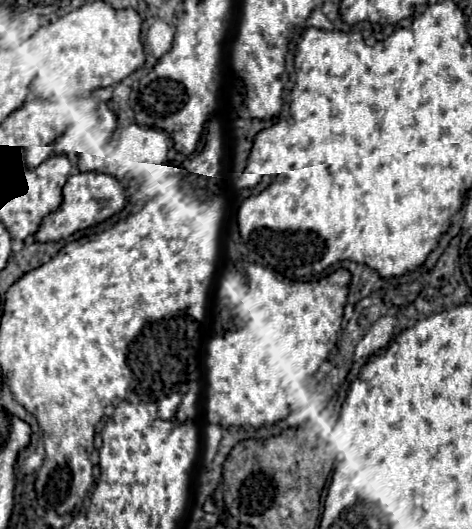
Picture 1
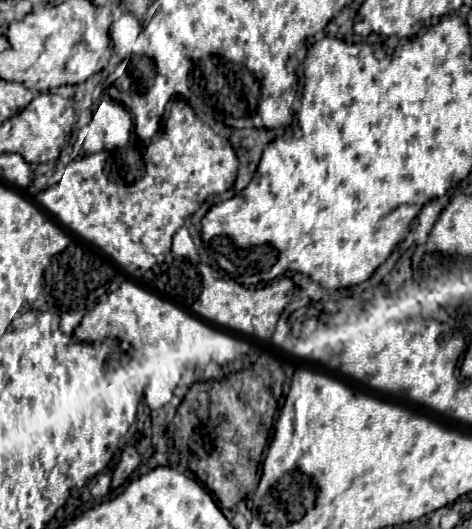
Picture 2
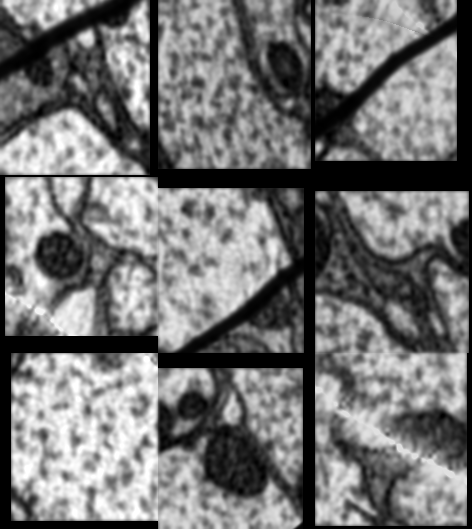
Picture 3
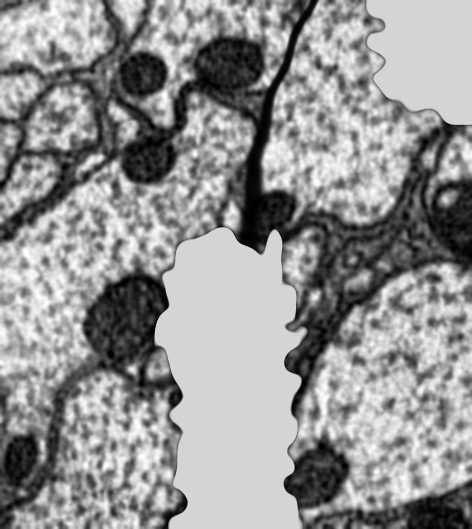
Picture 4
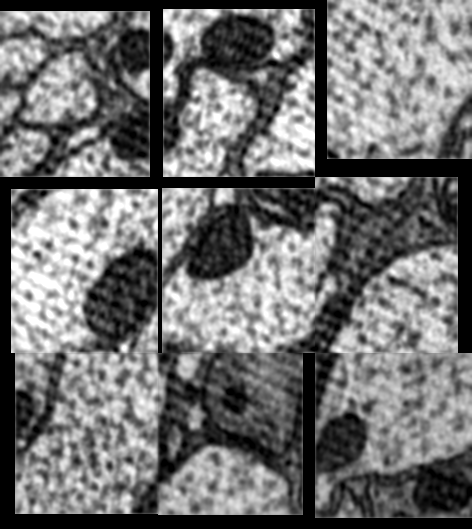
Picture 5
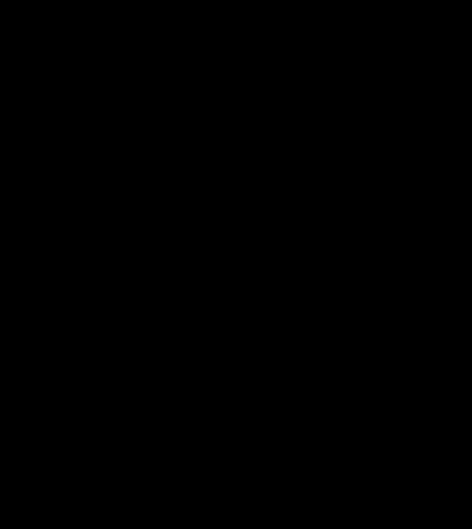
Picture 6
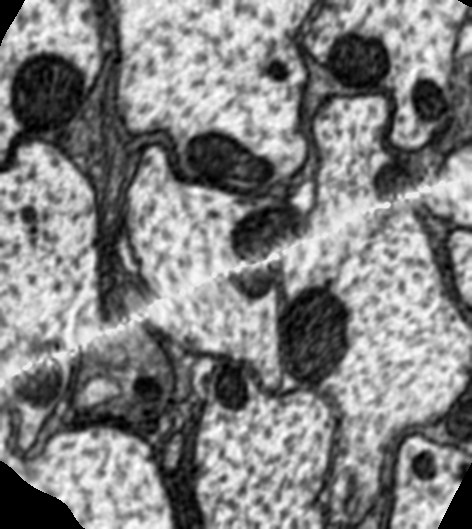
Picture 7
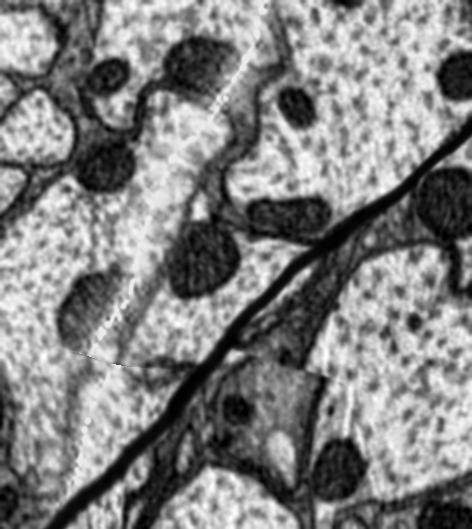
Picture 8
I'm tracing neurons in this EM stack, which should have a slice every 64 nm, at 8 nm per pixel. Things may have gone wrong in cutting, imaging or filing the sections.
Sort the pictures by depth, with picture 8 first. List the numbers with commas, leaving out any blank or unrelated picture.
8, 7, 5, 4, 3, 2, 1

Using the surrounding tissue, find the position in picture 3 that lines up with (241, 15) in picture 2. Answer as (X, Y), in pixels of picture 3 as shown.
(419, 368)

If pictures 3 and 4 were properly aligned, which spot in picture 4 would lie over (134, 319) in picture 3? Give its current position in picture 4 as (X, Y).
(69, 140)

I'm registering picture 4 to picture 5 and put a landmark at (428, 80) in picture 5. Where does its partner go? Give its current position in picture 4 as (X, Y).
(390, 116)

